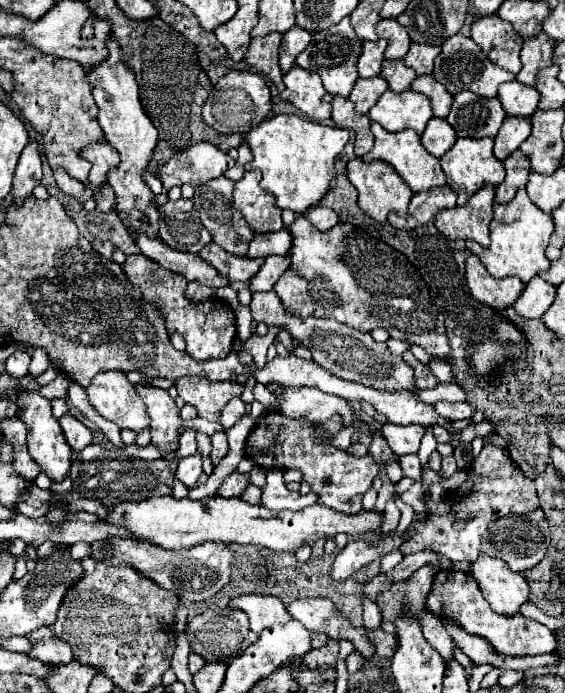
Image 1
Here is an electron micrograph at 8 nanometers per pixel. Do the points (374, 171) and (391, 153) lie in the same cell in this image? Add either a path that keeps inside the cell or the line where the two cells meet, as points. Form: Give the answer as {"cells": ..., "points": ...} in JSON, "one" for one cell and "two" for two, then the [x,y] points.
{"cells":"two","points":[[361,159],[366,163],[386,162],[386,165],[389,165],[394,170],[394,173],[397,173],[398,177],[401,177],[402,181],[414,193]]}

